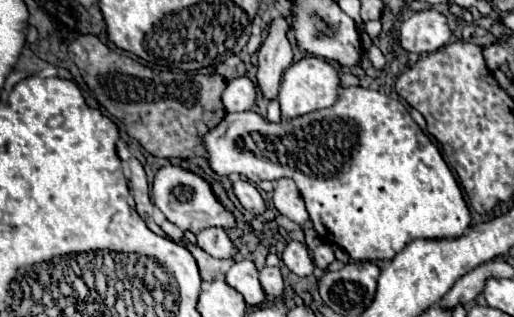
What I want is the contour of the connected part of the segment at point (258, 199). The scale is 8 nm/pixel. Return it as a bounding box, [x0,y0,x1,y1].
[234,177,266,215]

